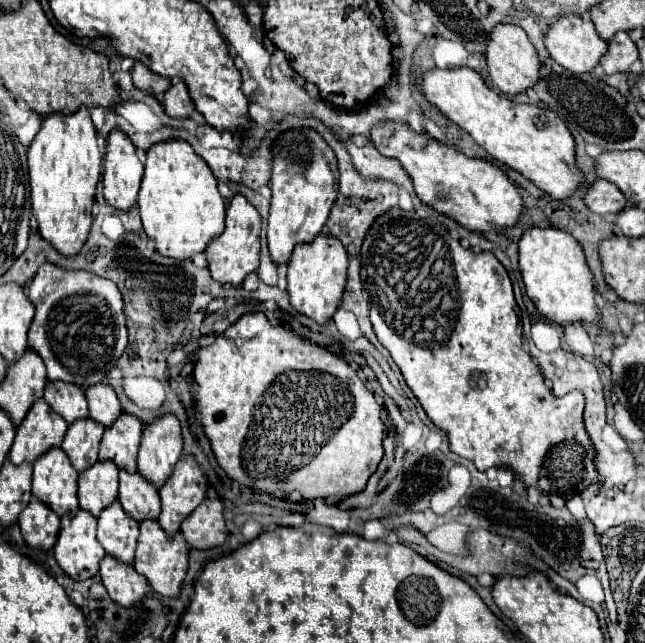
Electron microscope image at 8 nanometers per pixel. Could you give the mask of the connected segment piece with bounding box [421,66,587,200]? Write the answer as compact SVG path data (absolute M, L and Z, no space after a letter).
M467 66L431 68L421 76L421 92L443 116L461 126L481 148L505 166L529 178L551 198L563 200L587 184L575 166L575 142L563 120L547 108L515 104L485 84L479 72Z

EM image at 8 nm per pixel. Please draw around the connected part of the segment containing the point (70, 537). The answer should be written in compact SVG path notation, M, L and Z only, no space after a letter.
M79 510L73 518L61 518L53 556L59 568L73 580L87 580L99 572L105 550L97 542L95 530L97 520L85 510Z

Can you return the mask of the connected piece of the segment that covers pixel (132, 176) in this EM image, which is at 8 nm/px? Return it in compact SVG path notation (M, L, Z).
M113 130L107 138L103 196L109 206L129 212L137 204L137 192L143 178L143 164L135 146L121 130Z

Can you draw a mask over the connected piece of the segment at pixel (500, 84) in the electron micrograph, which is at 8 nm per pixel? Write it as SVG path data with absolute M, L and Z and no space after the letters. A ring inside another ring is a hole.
M499 24L491 32L491 40L489 40L485 56L487 56L487 68L489 68L493 84L509 96L523 94L541 80L541 60L537 56L537 50L531 46L525 30L521 30L519 26Z

